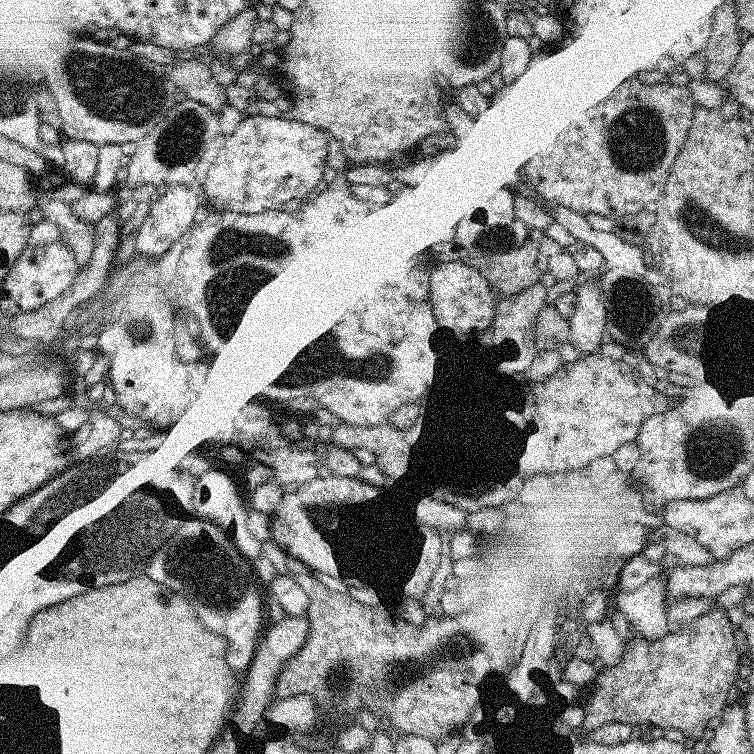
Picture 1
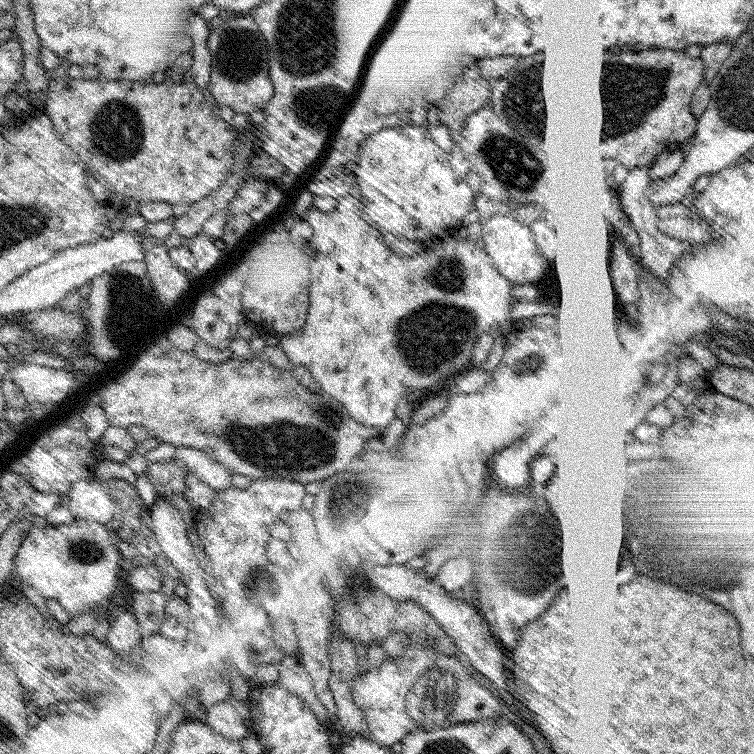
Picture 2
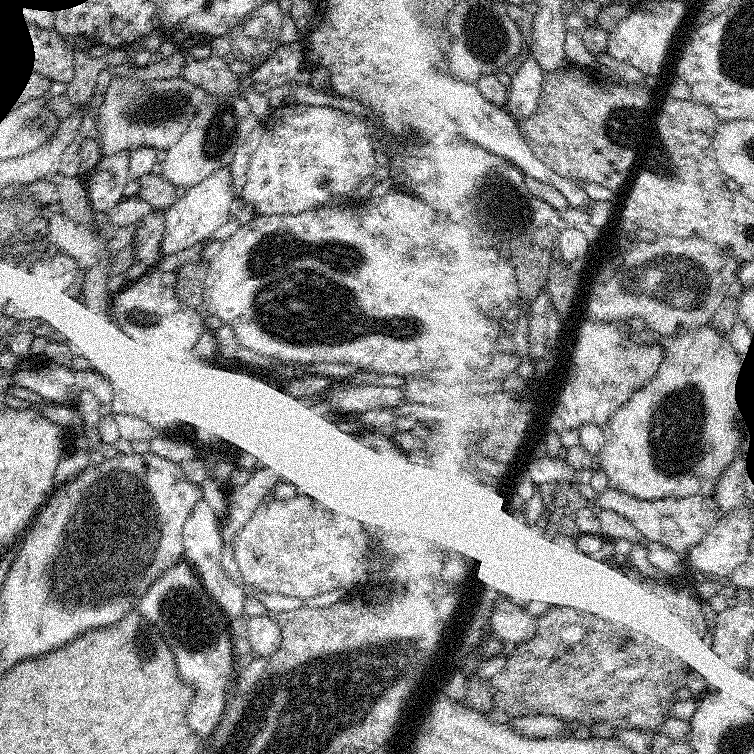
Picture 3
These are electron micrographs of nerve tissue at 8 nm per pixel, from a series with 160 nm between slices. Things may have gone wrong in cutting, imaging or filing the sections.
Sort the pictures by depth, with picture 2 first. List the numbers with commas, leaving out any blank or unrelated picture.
2, 1, 3

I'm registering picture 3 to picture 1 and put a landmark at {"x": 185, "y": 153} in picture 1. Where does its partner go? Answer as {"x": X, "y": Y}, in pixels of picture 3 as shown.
{"x": 220, "y": 155}

